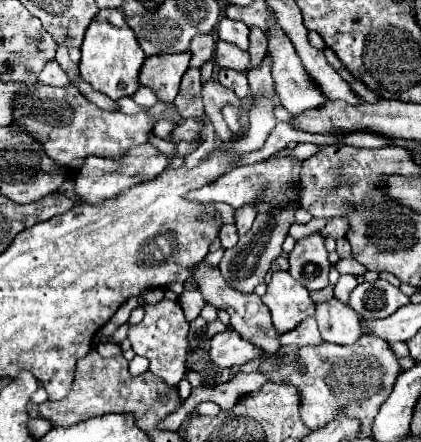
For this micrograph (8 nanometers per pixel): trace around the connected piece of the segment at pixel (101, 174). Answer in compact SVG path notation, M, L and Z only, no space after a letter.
M142 144L142 146L134 148L134 152L128 152L122 160L106 160L106 158L90 156L90 158L86 158L82 170L74 172L74 176L72 176L74 194L78 196L78 202L86 202L86 204L100 204L104 200L112 200L118 194L122 194L124 190L128 190L130 186L154 180L168 166L168 160L170 160L170 156L158 152L152 144Z

